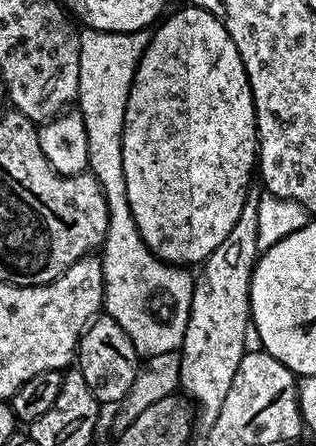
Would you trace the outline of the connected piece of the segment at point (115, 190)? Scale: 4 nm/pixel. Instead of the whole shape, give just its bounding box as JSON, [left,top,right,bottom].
[76,28,195,358]

